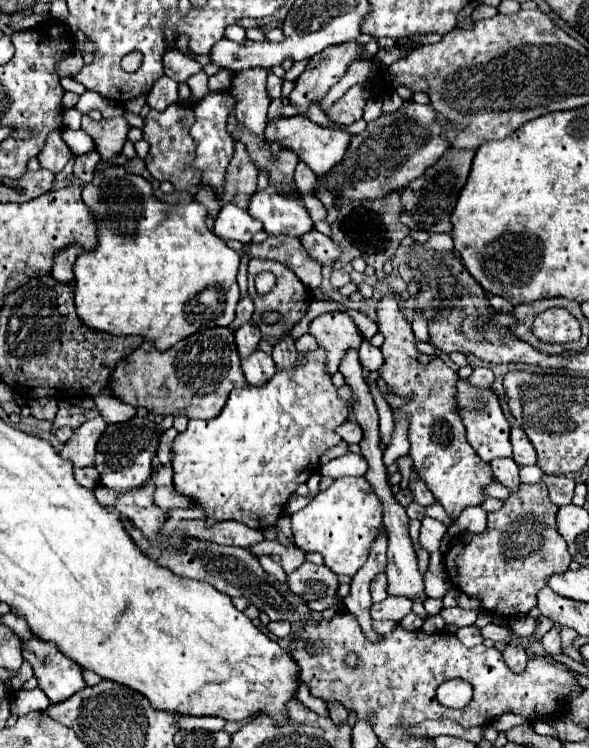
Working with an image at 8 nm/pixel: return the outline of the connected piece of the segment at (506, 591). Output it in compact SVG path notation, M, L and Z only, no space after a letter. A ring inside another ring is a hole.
M532 483L522 485L516 493L512 493L504 507L496 513L488 513L488 523L482 533L466 533L454 541L450 551L444 555L446 573L462 593L474 597L480 595L484 611L492 615L512 617L512 615L526 615L536 605L536 593L546 587L546 577L552 573L564 573L570 565L570 553L562 535L556 531L556 513L558 507L548 499L546 483Z

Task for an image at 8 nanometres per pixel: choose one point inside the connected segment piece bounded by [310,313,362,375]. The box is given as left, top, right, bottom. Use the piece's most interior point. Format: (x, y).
(335, 332)

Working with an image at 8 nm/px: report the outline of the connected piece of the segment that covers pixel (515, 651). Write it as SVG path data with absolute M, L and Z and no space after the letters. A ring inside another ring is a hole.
M506 645L506 647L502 649L502 657L504 657L506 665L508 665L514 673L526 669L526 661L528 661L528 659L526 659L524 647L518 647L518 645Z

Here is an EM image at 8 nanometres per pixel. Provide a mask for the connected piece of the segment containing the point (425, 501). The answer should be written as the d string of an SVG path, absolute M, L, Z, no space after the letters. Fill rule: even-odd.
M412 473L412 477L410 477L410 489L412 489L412 493L414 493L414 501L416 501L418 505L422 505L422 507L428 507L428 505L436 503L436 499L434 499L434 495L430 495L428 487L426 487L420 479L416 479L414 475L416 475L416 473Z

